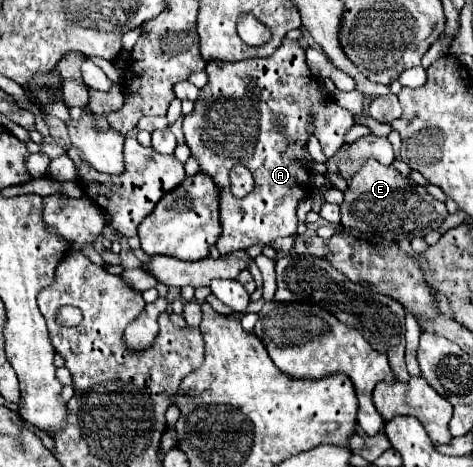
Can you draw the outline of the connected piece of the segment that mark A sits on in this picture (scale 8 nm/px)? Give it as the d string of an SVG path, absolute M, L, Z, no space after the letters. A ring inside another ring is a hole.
M285 38L281 48L267 58L253 58L241 62L207 62L205 68L209 82L201 88L199 100L191 114L183 120L185 142L191 148L191 154L197 156L201 172L211 174L215 184L221 186L221 236L217 240L219 254L231 254L237 250L247 250L249 246L267 246L281 236L293 236L297 232L297 204L311 194L311 168L313 158L307 152L309 140L309 116L315 116L313 134L319 138L321 148L327 156L333 156L341 146L345 132L355 124L353 114L335 104L335 98L325 94L319 86L319 80L309 72L305 62L305 48L299 40ZM275 114L283 114L285 126L281 130L271 122ZM237 164L243 164L251 170L255 178L255 188L245 198L233 198L229 188L229 170Z

